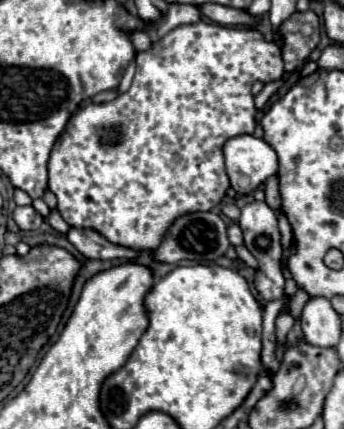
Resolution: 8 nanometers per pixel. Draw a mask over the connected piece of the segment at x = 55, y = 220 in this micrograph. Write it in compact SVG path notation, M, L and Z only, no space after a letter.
M50 210L50 214L48 214L48 222L50 222L50 226L52 226L54 230L58 230L58 232L66 234L68 224L62 220L62 216L60 216L60 212L58 212L58 210Z

